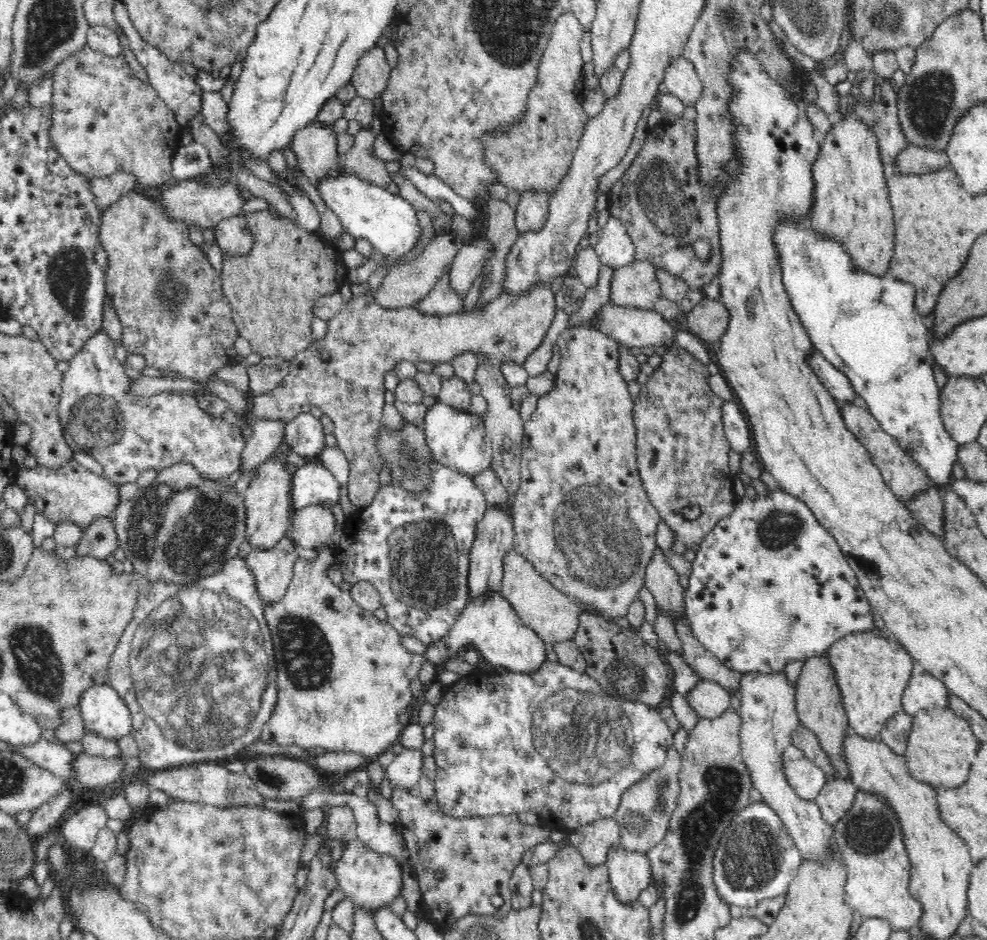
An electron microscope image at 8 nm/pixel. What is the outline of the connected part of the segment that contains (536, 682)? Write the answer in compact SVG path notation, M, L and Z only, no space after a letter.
M545 661L545 665L537 673L492 673L474 670L471 674L460 676L459 679L444 687L440 702L435 705L433 716L434 752L433 757L437 766L435 778L435 793L439 809L447 816L454 818L472 818L477 816L519 814L524 811L534 811L538 817L548 818L548 826L556 822L560 826L577 829L594 819L606 817L614 818L622 793L633 784L636 784L646 774L661 767L666 760L666 751L673 746L671 741L673 732L665 723L659 708L650 707L640 700L625 700L611 694L601 687L593 678L585 673L577 672L558 661Z

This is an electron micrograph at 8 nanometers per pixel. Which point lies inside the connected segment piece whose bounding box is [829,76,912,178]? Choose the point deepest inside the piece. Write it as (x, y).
(876, 105)

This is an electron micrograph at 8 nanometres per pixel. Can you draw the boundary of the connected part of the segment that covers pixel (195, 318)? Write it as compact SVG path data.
M133 191L103 210L98 234L99 244L107 254L107 268L104 270L106 304L115 310L121 322L122 346L128 353L142 354L147 366L163 372L174 371L180 377L202 383L201 392L192 394L207 414L221 417L229 405L208 389L208 382L220 367L235 361L237 353L233 346L239 336L231 306L222 290L221 272L216 271L206 253L190 241L188 228L183 228L182 224L171 224L154 199Z

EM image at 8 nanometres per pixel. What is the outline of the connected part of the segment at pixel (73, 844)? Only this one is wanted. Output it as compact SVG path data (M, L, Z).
M87 802L63 824L59 824L64 836L61 839L63 844L77 853L87 854L95 844L98 831L106 827L107 819L105 805Z

